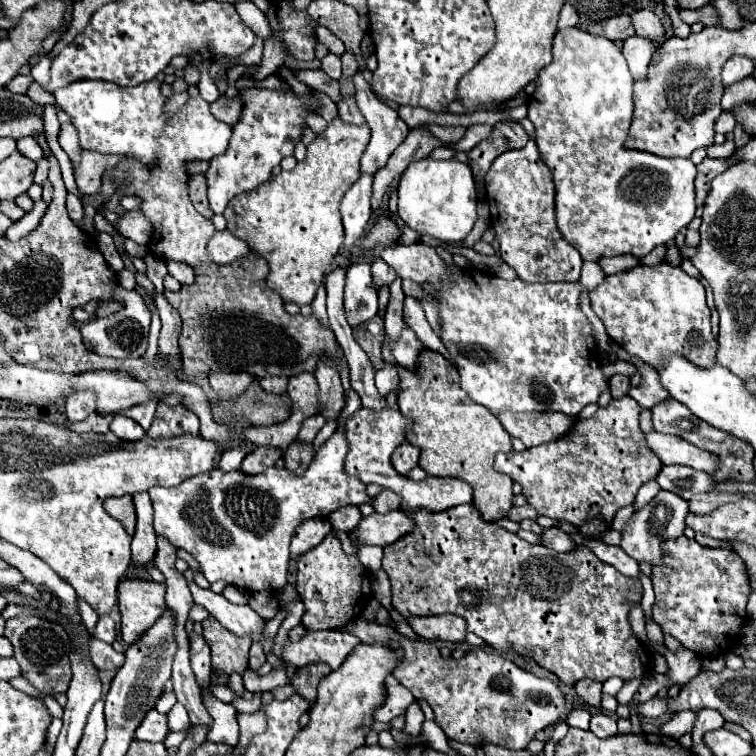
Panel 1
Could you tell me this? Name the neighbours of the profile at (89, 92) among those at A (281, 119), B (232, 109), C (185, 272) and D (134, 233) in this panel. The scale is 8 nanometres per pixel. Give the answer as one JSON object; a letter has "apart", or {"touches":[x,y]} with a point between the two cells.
{"A":{"touches":[227,145]},"B":{"touches":[218,118]},"C":{"touches":[184,263]},"D":{"touches":[150,225]}}

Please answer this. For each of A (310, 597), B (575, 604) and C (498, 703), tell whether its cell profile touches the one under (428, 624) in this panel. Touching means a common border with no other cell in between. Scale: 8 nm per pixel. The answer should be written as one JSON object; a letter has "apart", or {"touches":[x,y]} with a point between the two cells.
{"A":"apart","B":{"touches":[440,614]},"C":{"touches":[426,639]}}

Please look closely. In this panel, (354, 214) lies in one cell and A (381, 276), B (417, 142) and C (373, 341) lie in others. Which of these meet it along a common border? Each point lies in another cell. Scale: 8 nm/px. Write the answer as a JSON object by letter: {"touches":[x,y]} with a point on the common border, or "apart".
{"A":"apart","B":{"touches":[371,194]},"C":"apart"}

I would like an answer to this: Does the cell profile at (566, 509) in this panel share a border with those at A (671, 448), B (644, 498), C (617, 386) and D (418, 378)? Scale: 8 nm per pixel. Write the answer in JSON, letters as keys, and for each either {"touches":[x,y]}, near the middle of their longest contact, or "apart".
{"A":{"touches":[652,450]},"B":{"touches":[639,489]},"C":{"touches":[620,396]},"D":{"touches":[498,470]}}

